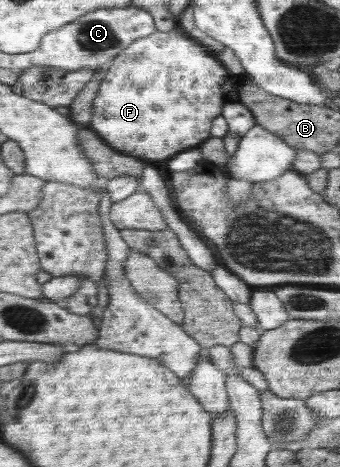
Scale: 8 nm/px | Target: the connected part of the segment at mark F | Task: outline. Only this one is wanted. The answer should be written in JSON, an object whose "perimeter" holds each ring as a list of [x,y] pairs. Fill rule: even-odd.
{"perimeter":[[[180,28],[168,32],[157,30],[147,37],[136,39],[111,61],[110,68],[107,70],[106,76],[101,80],[99,91],[96,93],[94,103],[92,103],[91,129],[95,130],[112,148],[124,154],[138,157],[149,163],[151,163],[151,161],[169,159],[171,156],[181,153],[183,150],[197,147],[197,145],[211,137],[213,120],[221,115],[223,105],[228,101],[228,97],[225,95],[222,87],[230,74],[228,69],[213,52],[207,47],[197,43],[193,37],[187,35]]]}

